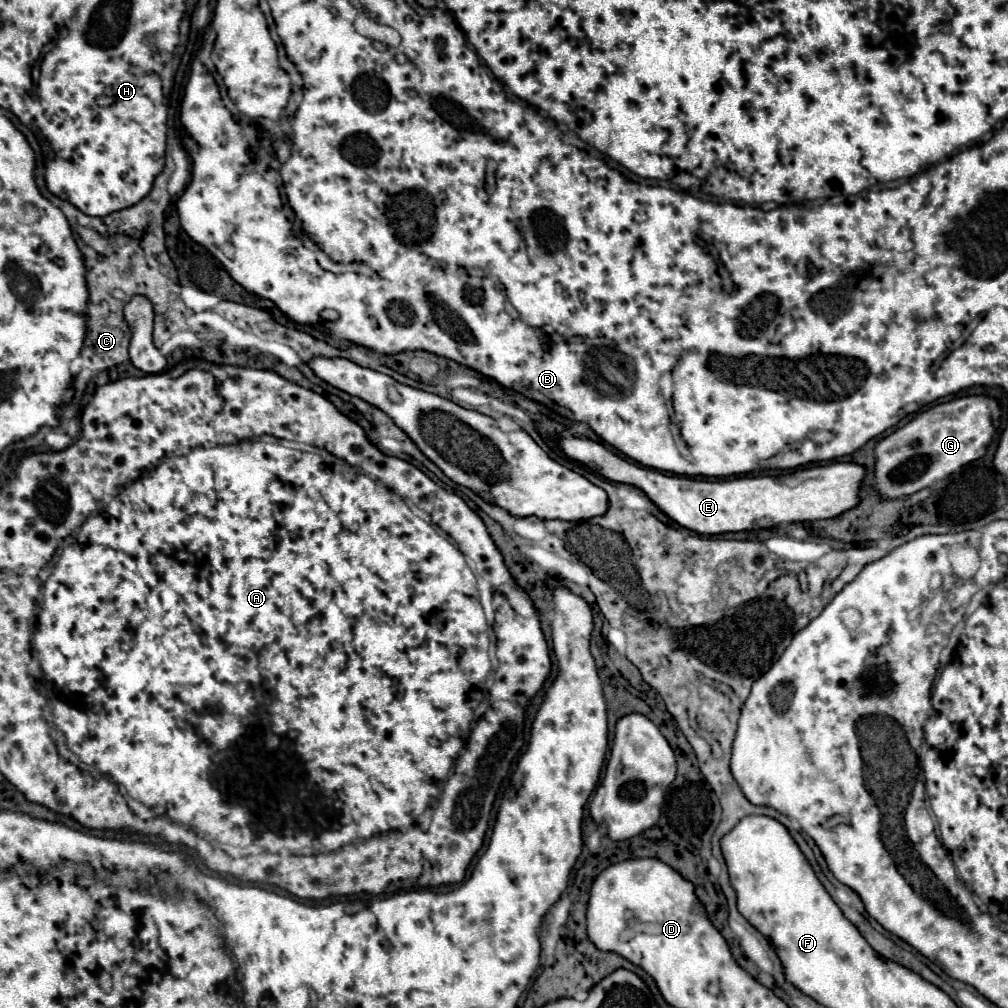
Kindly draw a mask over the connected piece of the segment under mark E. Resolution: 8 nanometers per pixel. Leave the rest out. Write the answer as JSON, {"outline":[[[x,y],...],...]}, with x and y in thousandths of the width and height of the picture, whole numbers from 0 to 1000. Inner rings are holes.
{"outline":[[[560,431],[558,446],[563,454],[583,462],[605,478],[627,480],[641,488],[641,492],[669,518],[692,530],[718,530],[734,526],[768,524],[780,518],[802,518],[815,514],[829,514],[853,500],[853,482],[859,464],[849,458],[825,458],[819,462],[796,464],[776,472],[734,472],[722,476],[692,476],[659,470],[631,458],[625,458],[595,438]]]}

